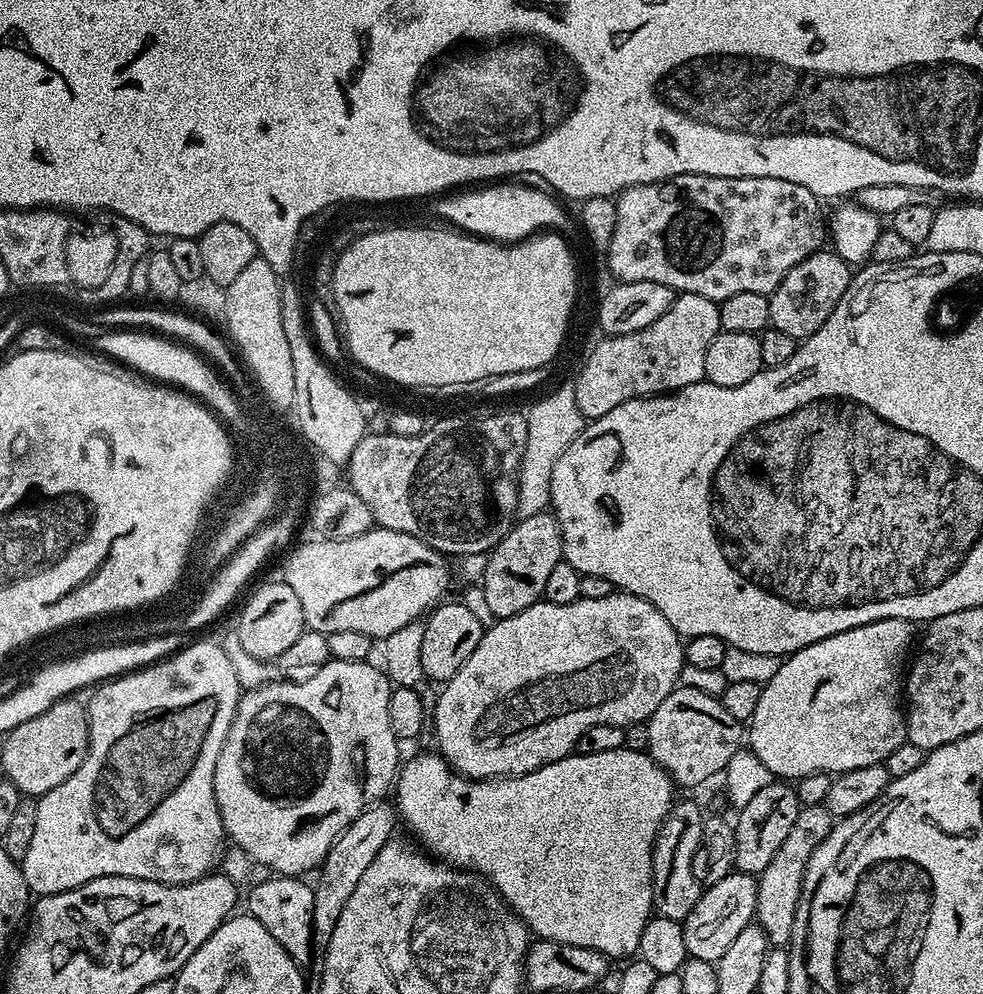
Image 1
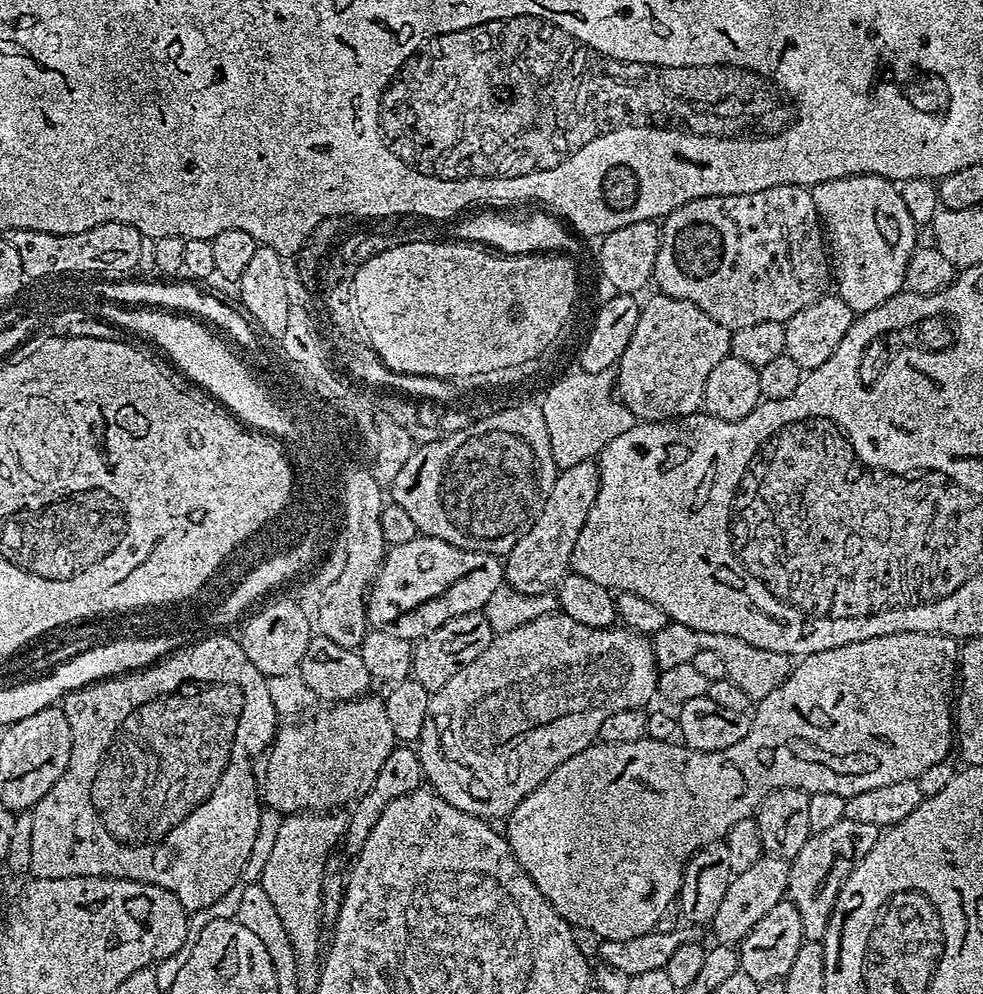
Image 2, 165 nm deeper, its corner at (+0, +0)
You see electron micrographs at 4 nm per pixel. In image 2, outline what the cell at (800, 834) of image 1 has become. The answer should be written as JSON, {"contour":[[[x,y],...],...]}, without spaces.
{"contour":[[[845,818],[830,826],[830,830],[813,832],[806,846],[802,846],[802,850],[798,850],[796,857],[791,860],[786,896],[794,906],[798,906],[798,914],[802,914],[805,940],[823,941],[828,920],[836,908],[836,896],[846,877],[852,873],[853,863],[857,859],[856,844],[860,844],[861,853],[870,851],[874,842],[878,842],[881,831],[878,826],[870,826],[870,822],[854,822]]]}

